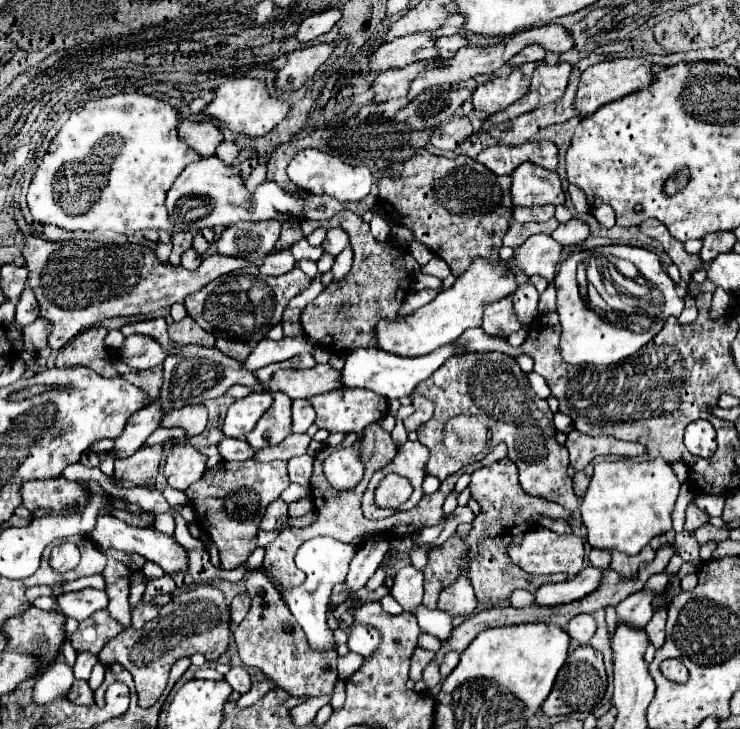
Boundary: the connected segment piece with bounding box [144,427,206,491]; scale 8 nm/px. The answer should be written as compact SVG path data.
M158 427L144 445L151 445L151 441L161 444L161 440L174 440L166 457L166 467L164 467L168 485L174 489L186 491L194 481L198 481L204 475L206 459L196 447L190 445L188 437L178 427L176 429Z

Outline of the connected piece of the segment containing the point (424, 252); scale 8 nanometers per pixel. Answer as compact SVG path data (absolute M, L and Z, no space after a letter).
M414 241L408 251L410 251L410 255L418 261L418 265L426 265L426 263L434 257L434 253L432 253L428 247L424 247L422 243L418 243L418 241Z

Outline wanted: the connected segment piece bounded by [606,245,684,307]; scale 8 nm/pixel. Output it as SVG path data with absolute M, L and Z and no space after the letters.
M610 245L608 249L608 257L618 257L618 259L626 259L630 263L636 265L636 269L642 273L642 277L650 283L654 283L662 295L664 295L664 307L684 307L684 299L678 297L676 293L676 283L668 277L668 273L662 269L660 259L656 253L640 249L640 247L630 247L630 245Z

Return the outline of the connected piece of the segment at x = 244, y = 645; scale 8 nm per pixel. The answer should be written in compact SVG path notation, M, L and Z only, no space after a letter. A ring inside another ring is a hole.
M248 573L244 577L244 585L252 597L252 607L246 619L234 627L234 641L238 645L242 663L248 667L258 667L268 679L272 679L292 697L318 697L332 693L332 687L338 679L336 651L332 651L330 655L312 651L302 627L296 623L292 613L288 611L288 605L282 601L280 593L264 573Z

